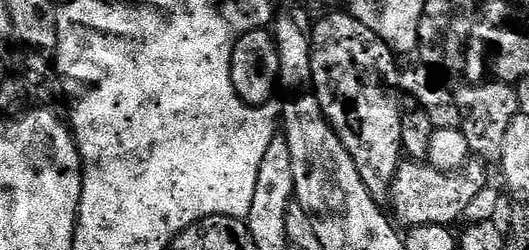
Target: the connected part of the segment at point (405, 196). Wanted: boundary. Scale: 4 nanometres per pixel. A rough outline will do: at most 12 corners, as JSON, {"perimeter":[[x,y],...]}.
{"perimeter":[[476,157],[456,171],[401,162],[392,203],[405,228],[452,225],[489,186]]}

